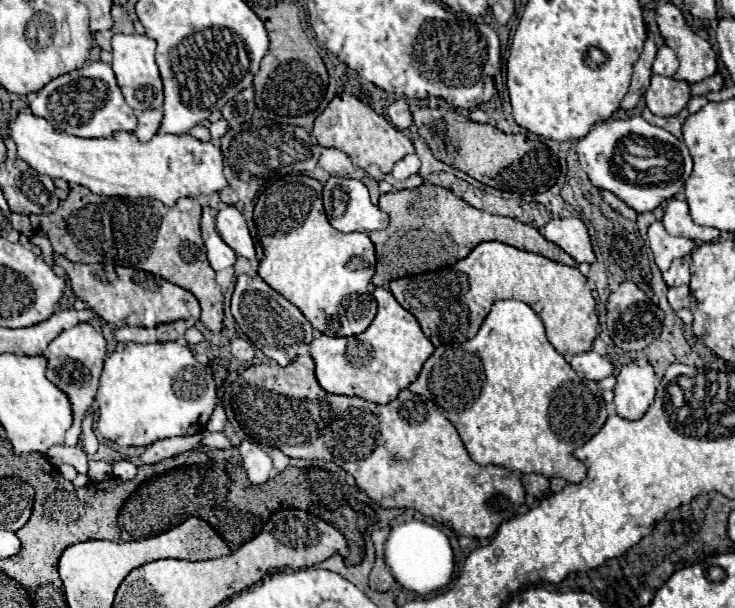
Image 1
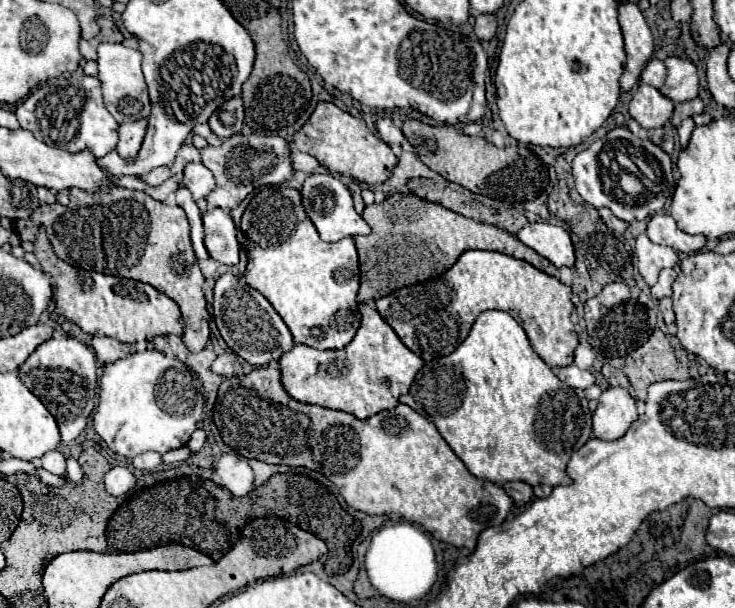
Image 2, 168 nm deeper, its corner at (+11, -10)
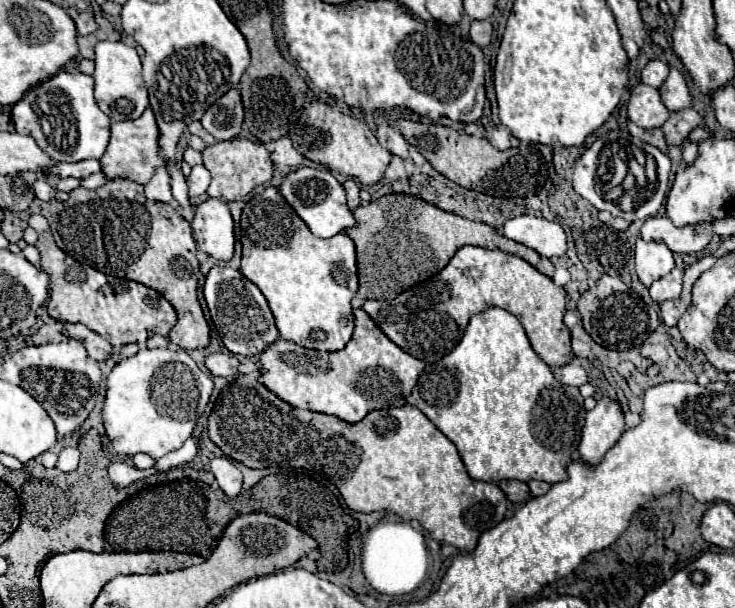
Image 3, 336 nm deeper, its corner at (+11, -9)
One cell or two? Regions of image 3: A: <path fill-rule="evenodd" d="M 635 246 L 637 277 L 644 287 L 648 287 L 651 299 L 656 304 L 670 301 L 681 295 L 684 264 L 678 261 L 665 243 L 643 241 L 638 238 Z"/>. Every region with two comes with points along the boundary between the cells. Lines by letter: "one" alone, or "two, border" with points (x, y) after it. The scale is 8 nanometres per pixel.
A: two, border (677, 260), (668, 272), (655, 280), (649, 287)

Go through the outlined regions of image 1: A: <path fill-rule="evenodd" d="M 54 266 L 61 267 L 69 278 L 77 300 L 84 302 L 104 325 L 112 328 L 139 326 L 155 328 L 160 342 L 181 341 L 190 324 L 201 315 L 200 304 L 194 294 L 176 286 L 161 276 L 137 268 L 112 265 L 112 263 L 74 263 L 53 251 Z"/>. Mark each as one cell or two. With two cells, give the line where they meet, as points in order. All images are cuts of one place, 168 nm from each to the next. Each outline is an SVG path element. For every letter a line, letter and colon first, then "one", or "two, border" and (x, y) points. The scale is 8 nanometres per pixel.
A: two, border (190, 323), (186, 319), (177, 319), (159, 324), (155, 329)

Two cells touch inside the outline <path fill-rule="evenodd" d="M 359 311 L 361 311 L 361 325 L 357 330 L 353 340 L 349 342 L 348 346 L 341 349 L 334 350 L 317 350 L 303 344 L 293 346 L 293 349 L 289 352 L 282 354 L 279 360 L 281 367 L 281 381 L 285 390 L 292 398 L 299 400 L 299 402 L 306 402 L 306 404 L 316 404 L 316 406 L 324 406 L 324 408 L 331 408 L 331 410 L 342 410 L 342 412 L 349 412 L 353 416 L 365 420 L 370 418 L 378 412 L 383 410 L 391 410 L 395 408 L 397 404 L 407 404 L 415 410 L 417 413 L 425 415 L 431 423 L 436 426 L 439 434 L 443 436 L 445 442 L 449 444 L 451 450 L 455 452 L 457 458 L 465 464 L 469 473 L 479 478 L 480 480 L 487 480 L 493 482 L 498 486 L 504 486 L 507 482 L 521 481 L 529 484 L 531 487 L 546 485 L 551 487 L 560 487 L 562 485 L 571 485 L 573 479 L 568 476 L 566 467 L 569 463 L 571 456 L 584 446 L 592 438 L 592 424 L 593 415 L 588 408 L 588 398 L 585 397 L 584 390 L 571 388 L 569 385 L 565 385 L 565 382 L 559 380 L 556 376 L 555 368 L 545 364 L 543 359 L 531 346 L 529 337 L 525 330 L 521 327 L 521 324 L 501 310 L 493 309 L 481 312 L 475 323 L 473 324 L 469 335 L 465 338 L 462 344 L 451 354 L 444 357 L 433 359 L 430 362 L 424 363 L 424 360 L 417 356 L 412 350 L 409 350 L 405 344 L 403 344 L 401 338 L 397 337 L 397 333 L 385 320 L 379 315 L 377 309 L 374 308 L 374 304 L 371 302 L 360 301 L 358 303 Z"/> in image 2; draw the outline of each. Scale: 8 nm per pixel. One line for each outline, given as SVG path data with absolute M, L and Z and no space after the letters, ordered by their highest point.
M360 301L358 308L361 311L361 325L348 346L334 350L317 350L296 343L291 351L282 354L279 365L283 386L295 400L331 410L342 410L365 420L383 410L391 410L400 403L399 397L408 392L409 387L413 385L415 375L424 366L424 360L403 344L395 330L379 315L373 303Z
M497 309L481 312L465 341L454 352L424 363L424 366L415 375L413 385L409 387L408 392L399 397L399 402L407 404L415 412L425 415L436 426L439 434L443 436L445 442L449 444L451 450L457 455L457 458L465 464L469 473L480 480L487 480L498 486L504 486L507 482L511 481L525 482L531 487L540 485L551 487L571 485L573 479L567 474L567 463L569 463L569 459L574 452L579 450L581 446L584 446L592 438L593 415L589 411L588 398L585 397L584 390L571 388L571 386L565 385L565 382L559 380L559 377L556 376L555 368L545 364L541 356L533 350L529 337L521 327L521 324L511 317L511 315L507 314L507 312Z

